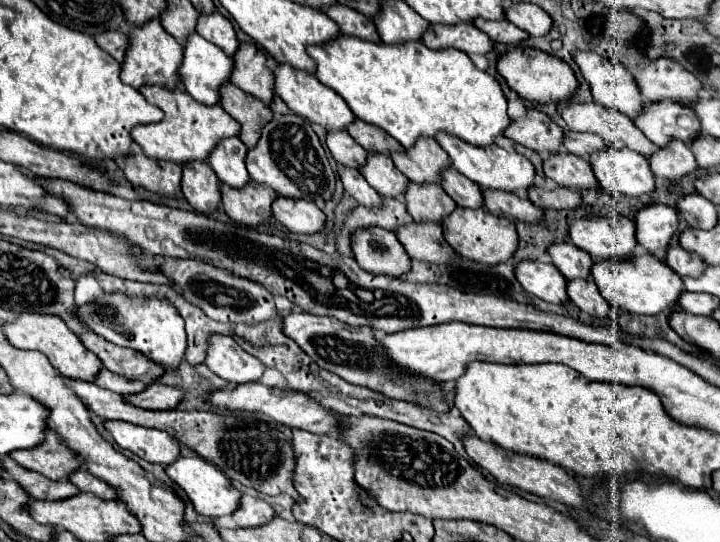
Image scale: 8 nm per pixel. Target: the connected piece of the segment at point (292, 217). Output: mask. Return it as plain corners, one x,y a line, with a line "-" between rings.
277,198
273,202
273,216
293,234
317,234
325,230
325,214
309,200

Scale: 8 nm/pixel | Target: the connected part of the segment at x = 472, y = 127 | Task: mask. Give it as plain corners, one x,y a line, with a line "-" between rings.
343,34
339,40
331,40
329,44
309,46
307,52
315,60
317,80
329,86
331,90
339,92
339,96
345,98
347,106
353,110
353,114
359,120
385,130
403,148
413,148
417,138
421,136
435,138
439,132
457,136
477,148
487,148
493,146
495,140
503,136
511,124
511,118
505,112
507,98
499,82
487,72
481,72
471,62
471,58
461,50
447,48
437,52
437,50
429,50
423,42
387,46
387,44
373,44

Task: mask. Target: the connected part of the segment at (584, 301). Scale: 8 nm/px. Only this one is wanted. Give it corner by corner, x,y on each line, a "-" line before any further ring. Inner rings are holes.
569,280
567,282
567,294
575,306
579,306
583,312
595,318
611,318
613,308
611,304
601,296
599,288
593,280

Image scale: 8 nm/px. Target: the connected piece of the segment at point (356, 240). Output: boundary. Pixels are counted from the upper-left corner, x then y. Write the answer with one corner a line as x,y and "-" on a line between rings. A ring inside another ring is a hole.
357,230
351,238
351,248
357,264
361,264
361,268
367,272
401,278
411,268
409,254
397,236
389,230

